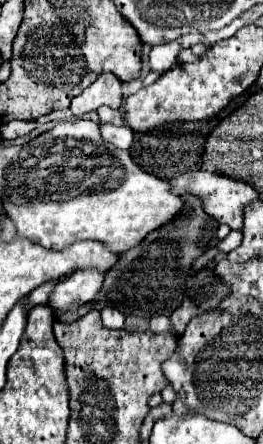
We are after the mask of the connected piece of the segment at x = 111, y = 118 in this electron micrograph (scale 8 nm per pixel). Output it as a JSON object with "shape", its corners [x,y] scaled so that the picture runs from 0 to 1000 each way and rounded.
{"shape":[[[392,239],[392,243],[376,243],[376,248],[369,248],[369,257],[376,261],[376,270],[384,270],[384,279],[437,279],[437,284],[460,284],[460,279],[468,279],[460,257],[452,257],[445,248],[430,248],[430,243]]]}

